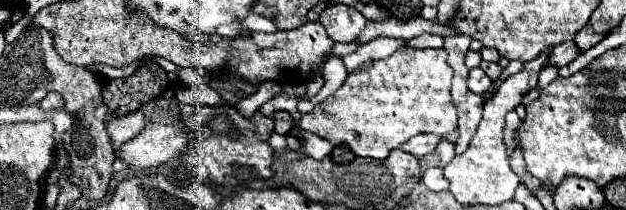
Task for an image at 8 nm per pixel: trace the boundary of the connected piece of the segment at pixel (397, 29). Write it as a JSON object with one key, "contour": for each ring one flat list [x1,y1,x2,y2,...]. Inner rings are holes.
{"contour":[[396,17,382,21,382,23,368,23,368,27,360,33,358,41,360,43,368,43,376,37,396,37,396,39,412,39,418,37,420,33,430,31,436,35,446,33,446,29,440,29,438,23,432,21,424,21,422,17,414,17,410,21,398,21]]}

